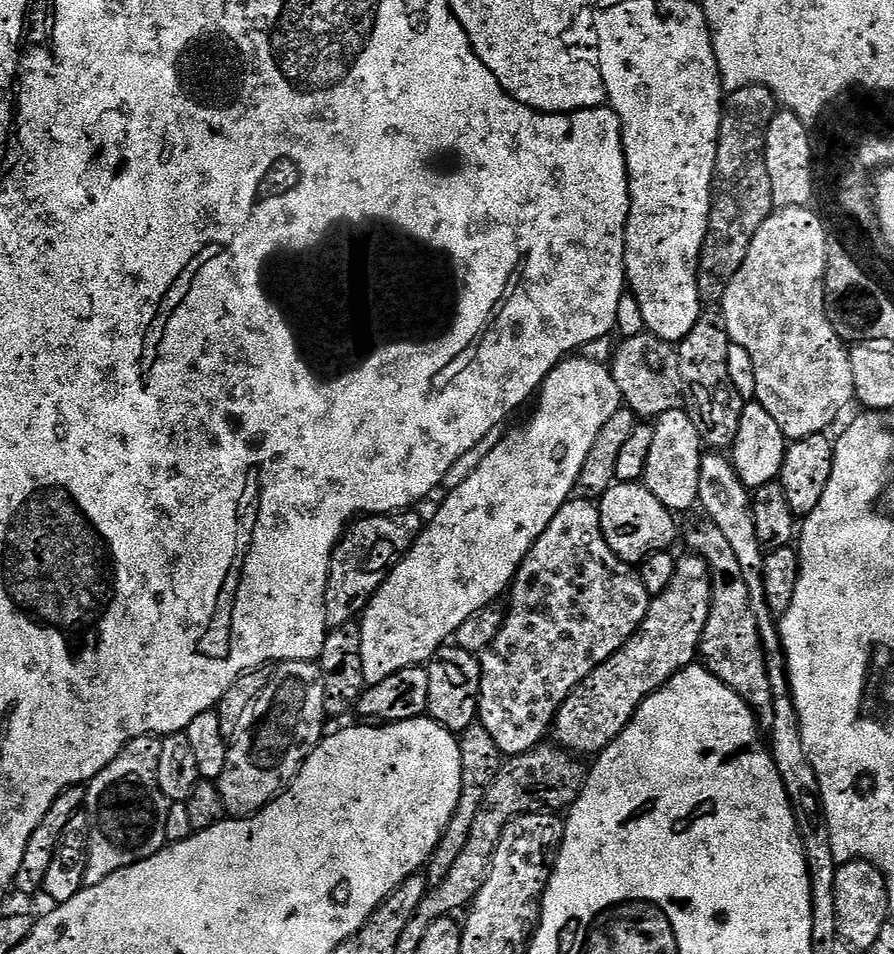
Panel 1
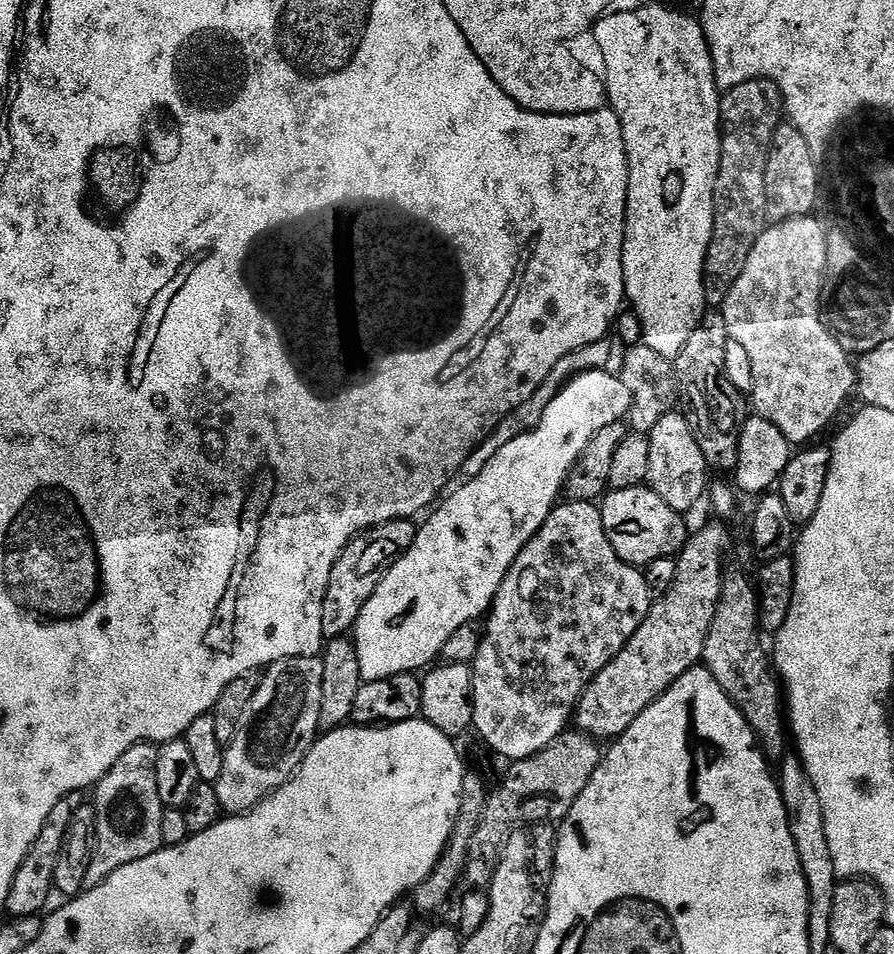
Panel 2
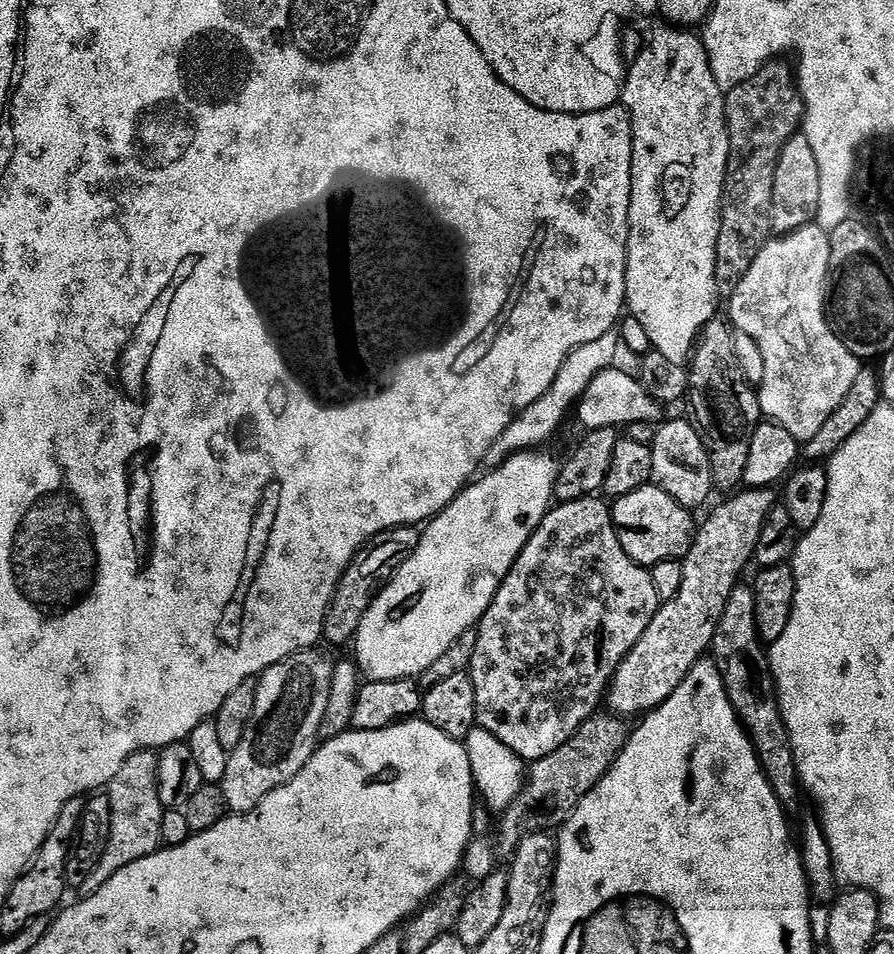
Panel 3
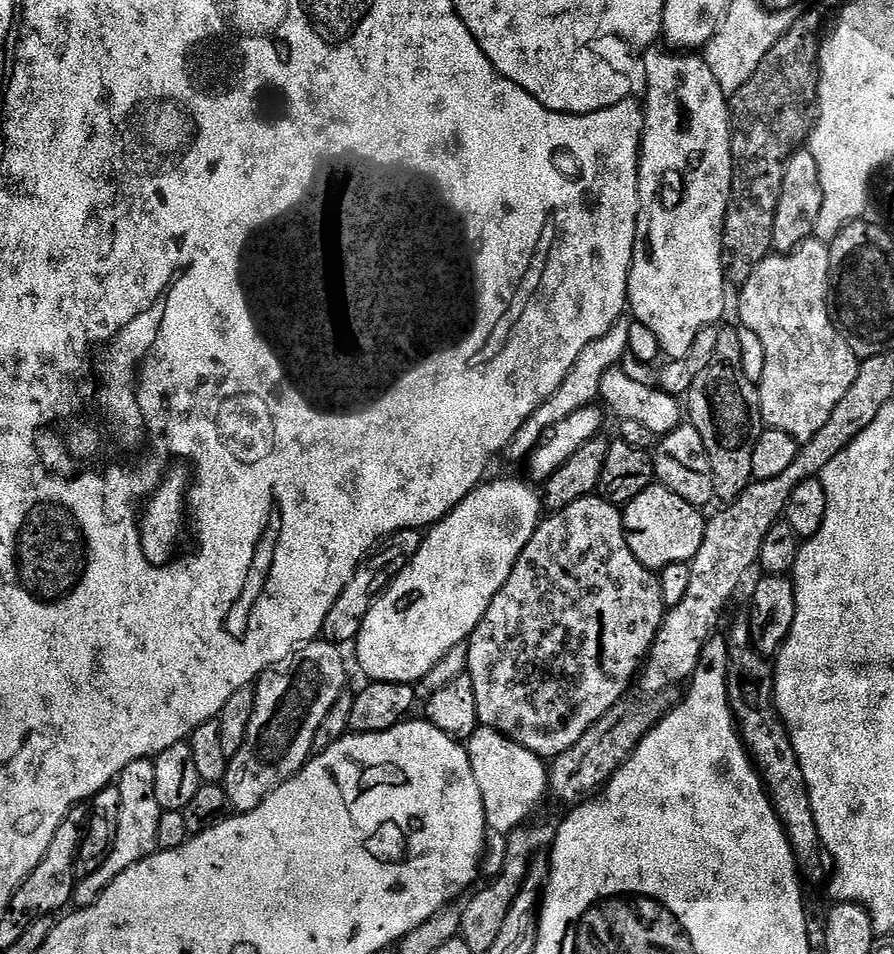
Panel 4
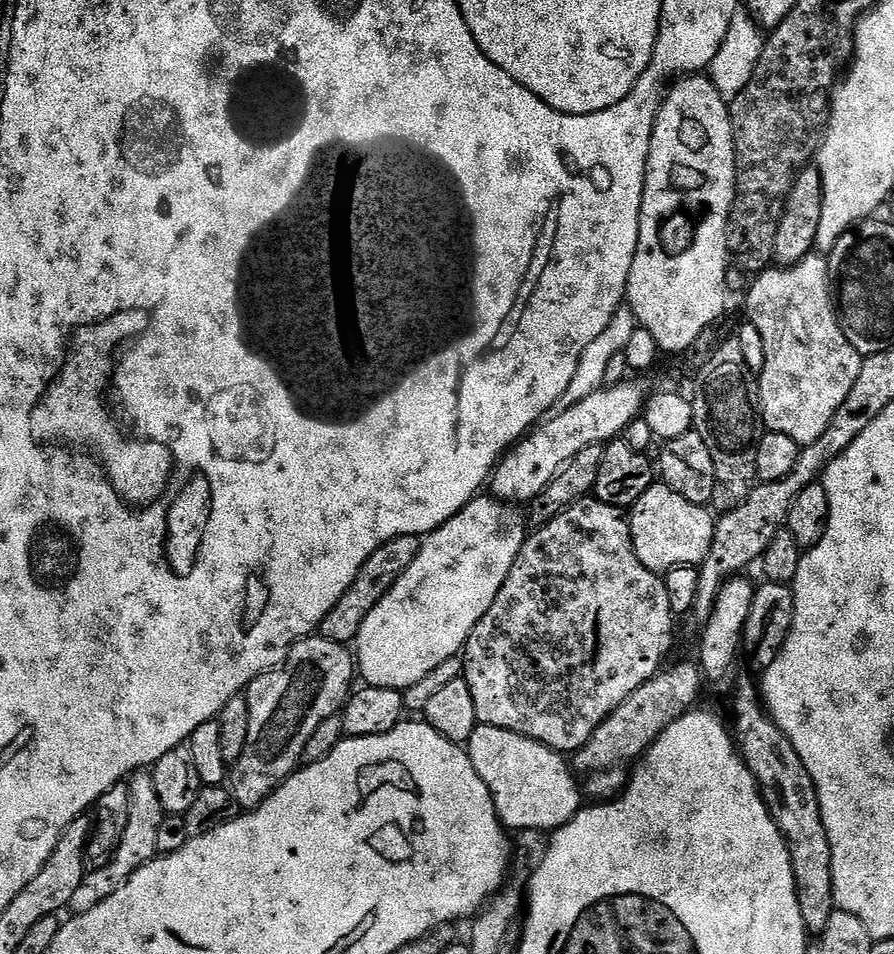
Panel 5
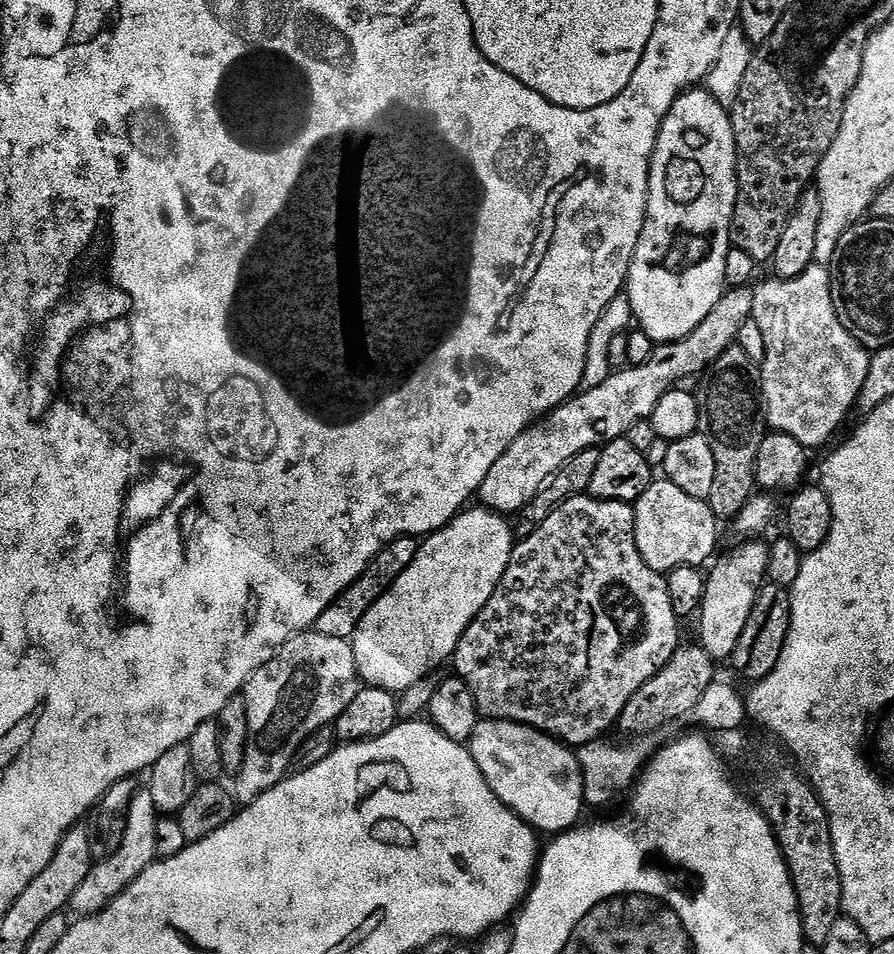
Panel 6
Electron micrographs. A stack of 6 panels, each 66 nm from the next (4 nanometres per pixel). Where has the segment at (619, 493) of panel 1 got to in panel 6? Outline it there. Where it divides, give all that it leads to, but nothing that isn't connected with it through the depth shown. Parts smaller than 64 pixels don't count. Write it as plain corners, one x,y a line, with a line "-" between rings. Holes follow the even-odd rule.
656,478
646,490
646,494
642,494
636,501
634,507
638,550
646,566
650,566
655,572
667,574
682,566
700,568
704,566
704,563
707,565
717,555
718,521
707,500
690,498
690,494
674,486
674,482
666,478

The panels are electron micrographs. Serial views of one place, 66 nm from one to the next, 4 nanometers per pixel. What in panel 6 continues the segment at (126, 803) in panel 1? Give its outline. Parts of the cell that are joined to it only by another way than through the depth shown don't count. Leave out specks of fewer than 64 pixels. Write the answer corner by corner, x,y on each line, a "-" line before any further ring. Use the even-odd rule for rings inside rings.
140,790
130,802
130,814
126,818
126,834
122,837
122,846
118,846
114,854
97,859
93,863
90,874
86,874
86,879
82,881
82,886
74,890
71,911
76,911
75,915
83,918
106,910
106,906
110,906
110,902
114,902
118,894
125,892
143,872
156,863
157,850
158,813
154,806
154,798
148,791

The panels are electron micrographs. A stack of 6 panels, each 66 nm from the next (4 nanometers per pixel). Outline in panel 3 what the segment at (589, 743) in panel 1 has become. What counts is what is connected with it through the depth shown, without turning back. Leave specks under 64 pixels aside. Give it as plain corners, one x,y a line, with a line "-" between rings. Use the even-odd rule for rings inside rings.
771,487
749,488
737,491
724,498
724,501
705,518
697,527
692,537
692,549
683,557
682,587
674,598
663,601
659,610
654,614
646,634
634,646
634,650
620,663
620,669
608,686
606,708
609,713
621,718
639,717
654,711
659,704
664,704
682,686
682,682
690,674
690,670
699,660
705,659
711,649
712,640
716,637
718,622
722,622
722,610
726,610
726,602
730,602
730,594
741,583
740,575
744,567
753,563
756,547
762,538
763,527
766,526
768,516
777,507
778,496

